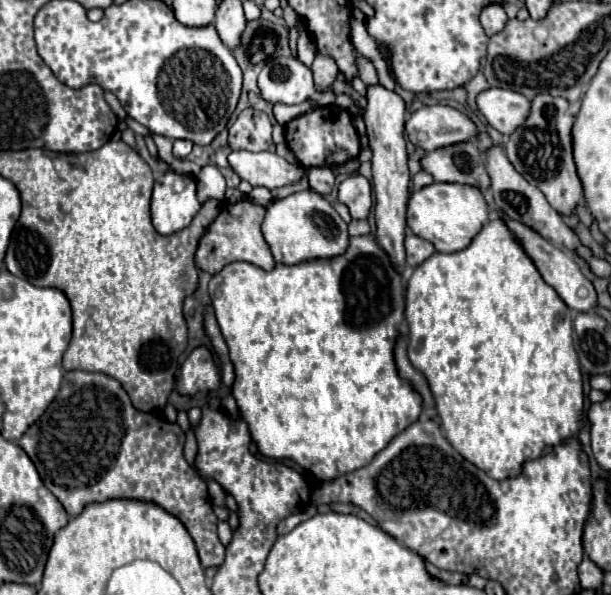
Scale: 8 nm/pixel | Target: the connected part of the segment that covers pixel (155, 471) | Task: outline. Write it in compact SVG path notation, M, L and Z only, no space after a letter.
M65 371L63 385L53 403L19 439L19 445L35 463L45 487L63 503L69 515L79 515L87 503L113 497L153 501L183 521L197 545L201 565L219 567L225 559L225 547L217 537L217 517L211 509L205 481L201 481L183 457L183 443L185 433L177 423L169 423L167 419L157 419L153 413L135 409L117 379L89 371Z

